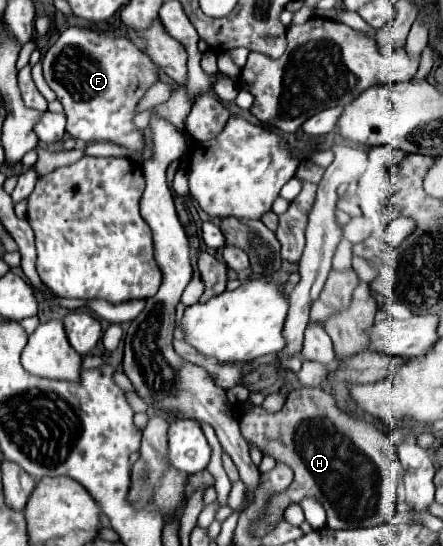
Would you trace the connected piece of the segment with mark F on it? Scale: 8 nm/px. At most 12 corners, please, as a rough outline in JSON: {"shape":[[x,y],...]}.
{"shape":[[69,28],[43,76],[75,140],[141,154],[157,82],[125,38]]}

